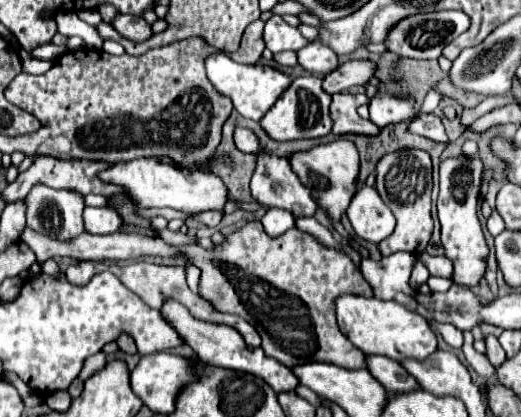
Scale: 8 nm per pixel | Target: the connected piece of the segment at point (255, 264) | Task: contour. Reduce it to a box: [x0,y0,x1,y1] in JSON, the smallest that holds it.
[20,220,372,370]

